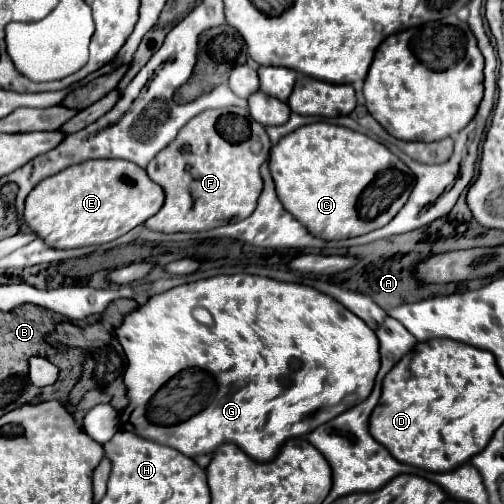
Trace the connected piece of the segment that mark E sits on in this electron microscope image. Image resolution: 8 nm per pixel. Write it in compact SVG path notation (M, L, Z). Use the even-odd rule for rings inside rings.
M87 160L77 166L69 166L51 178L41 180L27 196L23 220L33 234L37 234L49 248L67 250L83 246L99 246L127 234L135 226L143 224L163 206L163 190L153 184L147 172L127 160Z

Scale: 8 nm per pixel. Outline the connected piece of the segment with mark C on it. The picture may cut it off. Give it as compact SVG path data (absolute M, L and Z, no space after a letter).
M327 122L301 126L283 136L271 148L269 172L285 210L295 216L295 220L305 224L313 236L319 234L323 240L353 238L385 226L407 202L415 180L413 172L377 140L343 126L331 126Z

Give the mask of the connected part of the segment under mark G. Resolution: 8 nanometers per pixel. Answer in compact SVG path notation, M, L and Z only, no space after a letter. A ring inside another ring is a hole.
M235 274L235 276L213 276L207 280L197 280L191 284L183 284L177 288L171 288L163 294L157 294L149 298L149 302L135 312L127 314L123 324L117 328L117 338L127 354L127 372L125 372L125 386L129 394L129 406L119 414L121 430L133 430L137 436L145 440L153 440L163 446L171 446L179 450L181 454L195 458L199 454L211 454L219 444L233 442L237 444L245 454L249 454L253 460L273 460L281 448L281 444L295 436L305 436L319 428L321 424L327 424L335 416L343 414L345 410L357 406L363 402L375 384L375 376L381 368L381 354L379 354L379 340L373 330L359 318L353 316L343 304L333 300L331 296L325 296L323 292L317 292L311 286L293 284L293 282L277 282L271 278L261 276L249 276L249 274ZM293 358L303 360L303 368L299 372L293 372L289 368L289 362Z

